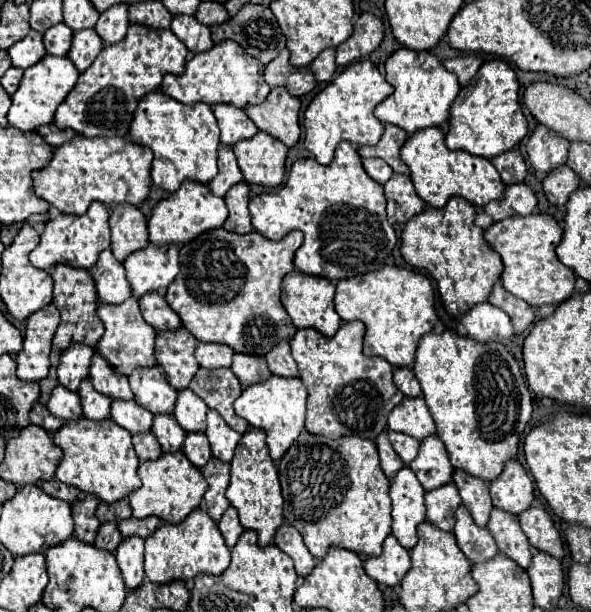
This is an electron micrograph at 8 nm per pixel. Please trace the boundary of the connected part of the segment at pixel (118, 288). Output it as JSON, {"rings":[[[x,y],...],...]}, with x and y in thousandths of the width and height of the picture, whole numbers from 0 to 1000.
{"rings":[[[186,407],[169,413],[169,423],[159,436],[159,462],[162,462],[162,482],[169,495],[200,498],[217,485],[223,485],[210,436],[203,426],[196,426]]]}

